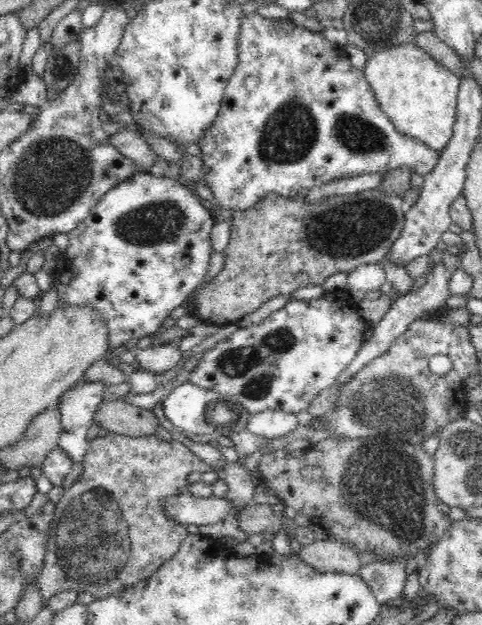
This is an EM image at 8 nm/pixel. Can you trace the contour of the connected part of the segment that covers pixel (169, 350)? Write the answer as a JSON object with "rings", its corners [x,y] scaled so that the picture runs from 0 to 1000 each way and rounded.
{"rings":[[[272,547],[261,555],[263,558],[278,555],[274,560],[282,562],[280,576],[286,578],[290,592],[322,600],[359,592],[378,568],[367,547],[324,555],[307,554],[301,547]]]}

